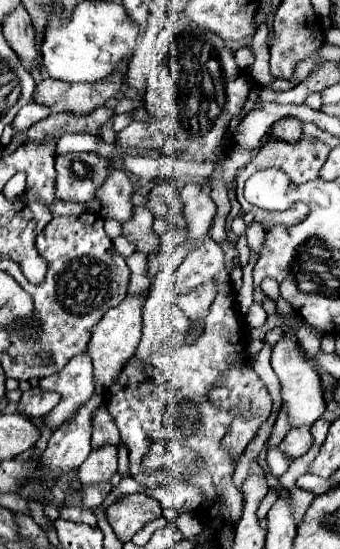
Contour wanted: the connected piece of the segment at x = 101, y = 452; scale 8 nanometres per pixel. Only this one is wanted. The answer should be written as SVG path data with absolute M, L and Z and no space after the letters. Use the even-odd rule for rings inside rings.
M102 445L92 449L88 459L78 469L80 483L110 481L116 473L116 445Z

